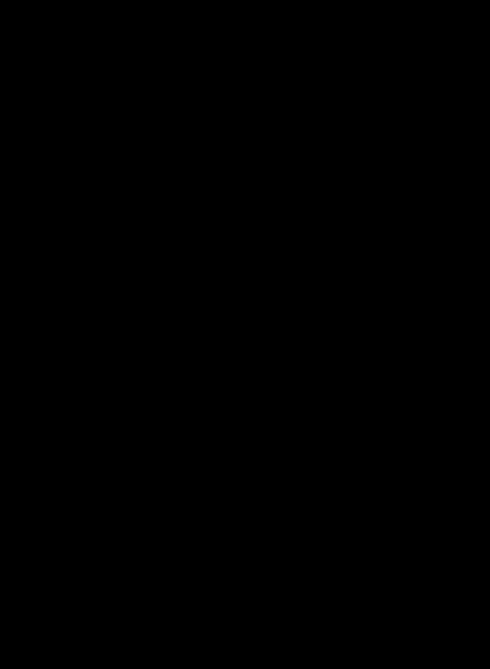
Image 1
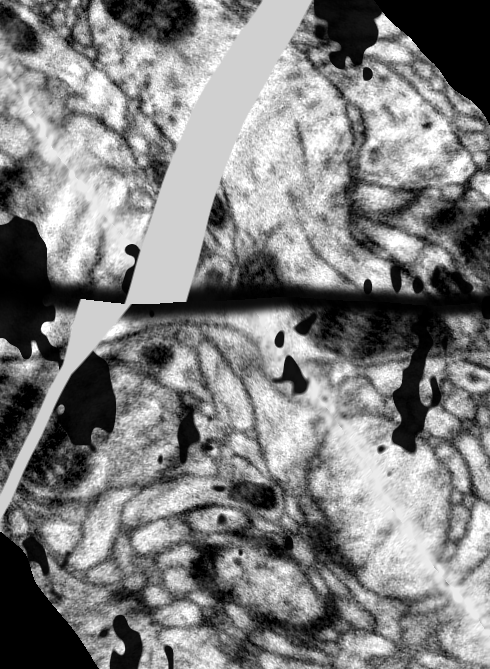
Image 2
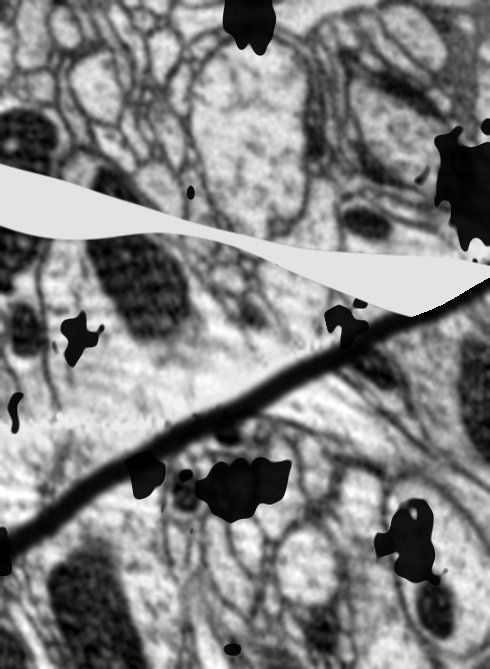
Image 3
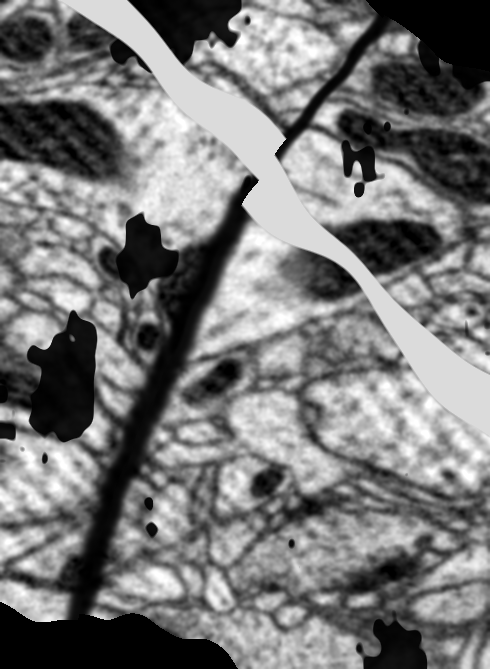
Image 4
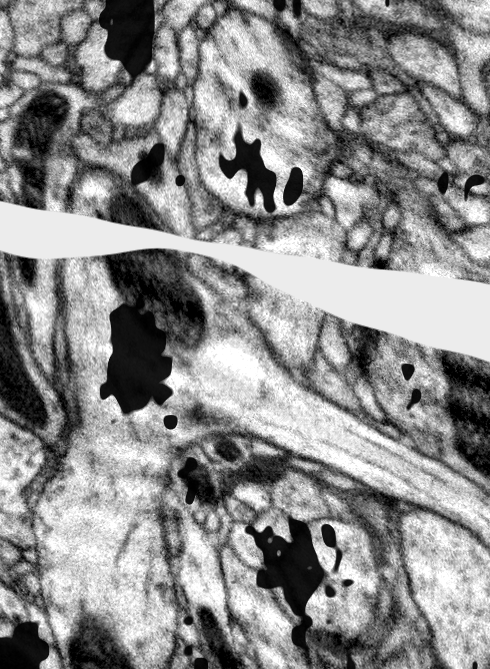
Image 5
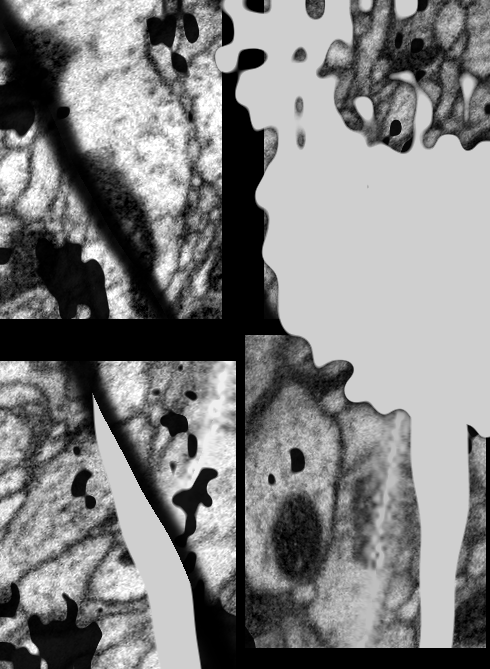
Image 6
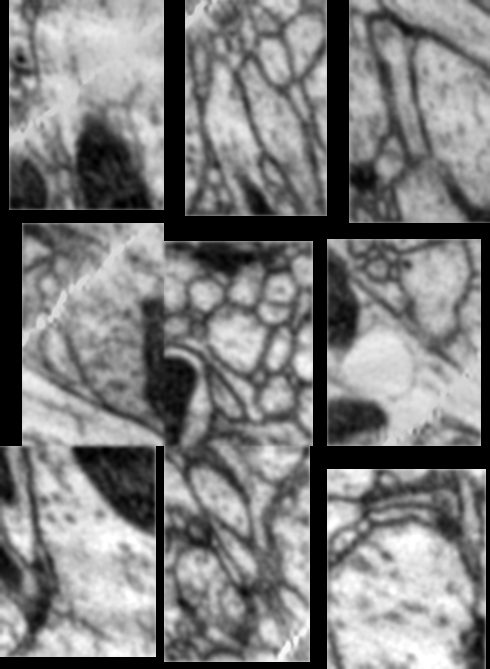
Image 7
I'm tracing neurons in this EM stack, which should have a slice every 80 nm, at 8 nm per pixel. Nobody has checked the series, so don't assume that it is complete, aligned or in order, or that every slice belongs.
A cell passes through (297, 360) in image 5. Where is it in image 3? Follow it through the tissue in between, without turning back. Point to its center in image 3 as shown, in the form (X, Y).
(294, 287)

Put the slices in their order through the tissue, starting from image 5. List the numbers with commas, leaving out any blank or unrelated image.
5, 7, 2, 3, 4, 6

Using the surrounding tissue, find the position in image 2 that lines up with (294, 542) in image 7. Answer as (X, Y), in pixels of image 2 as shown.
(208, 666)

